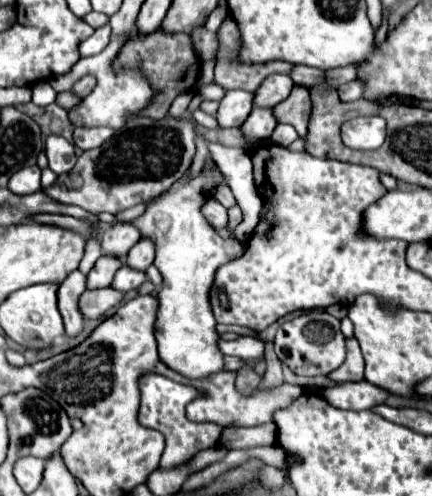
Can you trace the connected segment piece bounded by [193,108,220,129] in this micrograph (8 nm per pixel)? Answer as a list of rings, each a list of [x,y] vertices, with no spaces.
[[[200,108],[193,112],[193,118],[199,125],[203,125],[209,129],[220,128],[217,120],[214,120],[216,119],[215,116],[204,113]]]

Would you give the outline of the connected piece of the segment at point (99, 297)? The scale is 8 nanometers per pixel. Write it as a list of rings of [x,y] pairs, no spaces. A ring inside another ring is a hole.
[[[104,287],[104,289],[86,289],[80,297],[80,311],[84,313],[86,319],[98,319],[102,317],[108,309],[118,305],[122,301],[124,293],[116,291],[114,287]]]

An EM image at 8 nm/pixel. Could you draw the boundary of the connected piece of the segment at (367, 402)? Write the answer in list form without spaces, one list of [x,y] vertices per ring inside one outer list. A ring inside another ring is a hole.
[[[368,381],[342,383],[342,385],[328,387],[328,389],[320,389],[316,393],[340,409],[372,409],[372,407],[384,403],[390,395],[394,395]]]

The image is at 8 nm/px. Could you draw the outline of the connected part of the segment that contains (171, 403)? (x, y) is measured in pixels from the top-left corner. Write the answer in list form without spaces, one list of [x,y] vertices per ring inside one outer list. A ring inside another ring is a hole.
[[[146,375],[140,383],[142,399],[140,399],[140,409],[138,409],[138,421],[144,427],[152,427],[156,431],[162,431],[166,439],[166,449],[162,453],[158,469],[174,469],[180,465],[186,465],[198,451],[212,449],[220,443],[222,435],[222,425],[218,423],[192,423],[186,417],[186,397],[200,397],[204,395],[196,387],[190,385],[180,385],[172,379],[160,377],[160,375]]]

